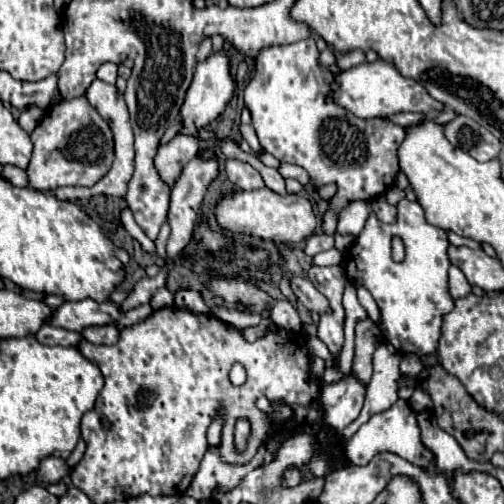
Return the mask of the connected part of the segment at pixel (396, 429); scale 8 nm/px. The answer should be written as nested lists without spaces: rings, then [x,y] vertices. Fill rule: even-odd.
[[[398,399],[388,411],[382,411],[374,415],[368,423],[364,423],[358,433],[346,441],[346,459],[350,465],[366,465],[366,461],[372,461],[374,455],[378,453],[394,453],[400,455],[402,459],[420,465],[420,467],[432,467],[432,453],[420,443],[420,429],[416,423],[416,415],[408,401]]]

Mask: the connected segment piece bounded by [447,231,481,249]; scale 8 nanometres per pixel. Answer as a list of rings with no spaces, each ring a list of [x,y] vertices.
[[[451,231],[447,232],[447,236],[448,236],[448,240],[450,241],[450,243],[452,245],[455,245],[455,246],[463,246],[464,245],[464,246],[470,247],[472,249],[480,249],[481,248],[480,243],[478,243],[472,239],[459,236],[454,232],[451,232]]]

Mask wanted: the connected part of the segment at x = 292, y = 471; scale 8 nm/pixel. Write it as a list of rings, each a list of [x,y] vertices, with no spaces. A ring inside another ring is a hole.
[[[290,467],[290,469],[286,469],[282,479],[284,479],[286,487],[294,487],[294,485],[298,485],[304,479],[304,471],[298,469],[298,467]]]

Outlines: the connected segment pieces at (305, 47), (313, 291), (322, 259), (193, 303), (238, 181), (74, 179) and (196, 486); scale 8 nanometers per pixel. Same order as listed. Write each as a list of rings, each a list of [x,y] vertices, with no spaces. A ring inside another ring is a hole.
[[[312,37],[290,45],[264,47],[256,57],[256,71],[244,89],[244,103],[252,113],[252,125],[266,153],[274,155],[280,161],[304,167],[316,187],[328,183],[338,185],[338,193],[330,199],[330,209],[324,213],[322,223],[324,233],[334,235],[338,213],[342,211],[342,207],[346,207],[354,199],[374,199],[378,195],[384,195],[394,185],[394,179],[400,171],[398,147],[406,139],[406,129],[392,123],[390,119],[360,119],[338,105],[330,95],[334,95],[332,83],[336,81],[336,75],[342,73],[342,69],[338,65],[320,65],[318,55],[320,51],[316,49]]]
[[[296,277],[296,279],[290,279],[290,287],[292,291],[296,293],[298,301],[308,309],[308,311],[318,311],[318,313],[324,313],[328,309],[328,301],[326,297],[304,277]]]
[[[336,247],[328,249],[328,251],[322,251],[314,257],[316,265],[338,265],[340,261],[342,261],[342,251],[338,251]]]
[[[180,289],[176,293],[176,307],[180,309],[190,309],[192,313],[210,313],[210,309],[204,305],[204,299],[200,297],[198,291],[190,291],[190,289]]]
[[[238,159],[226,161],[226,175],[242,191],[252,191],[252,189],[264,187],[260,173],[250,163],[244,163],[244,161],[238,161]]]
[[[86,97],[54,105],[50,111],[46,111],[46,117],[42,117],[38,129],[34,129],[30,137],[34,141],[34,157],[26,173],[30,179],[30,187],[38,191],[54,189],[60,185],[92,187],[108,173],[112,165],[114,141],[110,125],[100,117],[96,107],[90,105]]]
[[[210,447],[184,495],[194,497],[196,501],[216,501],[216,489],[222,495],[234,491],[252,469],[264,462],[264,454],[265,448],[261,447],[249,463],[240,467],[222,461],[220,447]]]

